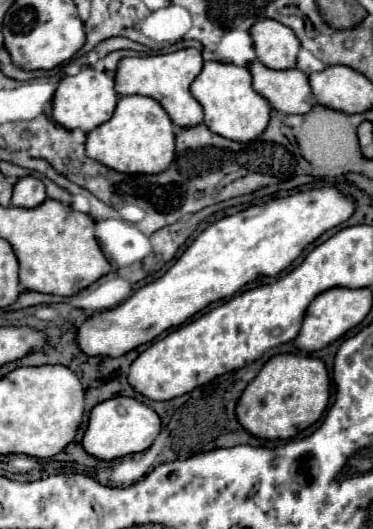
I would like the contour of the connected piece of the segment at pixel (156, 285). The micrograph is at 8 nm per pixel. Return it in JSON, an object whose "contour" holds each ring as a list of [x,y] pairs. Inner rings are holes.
{"contour":[[[323,187],[323,189],[299,191],[285,199],[273,199],[263,205],[253,205],[249,209],[243,209],[231,217],[223,217],[223,219],[215,221],[213,225],[209,225],[203,233],[199,233],[199,237],[193,241],[193,245],[189,245],[183,251],[183,255],[175,261],[175,265],[163,277],[159,277],[153,283],[143,285],[121,305],[91,315],[77,329],[77,337],[75,337],[77,347],[89,357],[121,357],[121,355],[137,349],[139,345],[149,343],[149,341],[157,339],[161,333],[165,333],[167,329],[183,325],[195,313],[203,311],[209,303],[215,303],[219,299],[235,295],[243,285],[253,283],[257,277],[279,275],[321,233],[345,223],[351,217],[353,209],[355,209],[353,201],[343,197],[335,187]]]}

